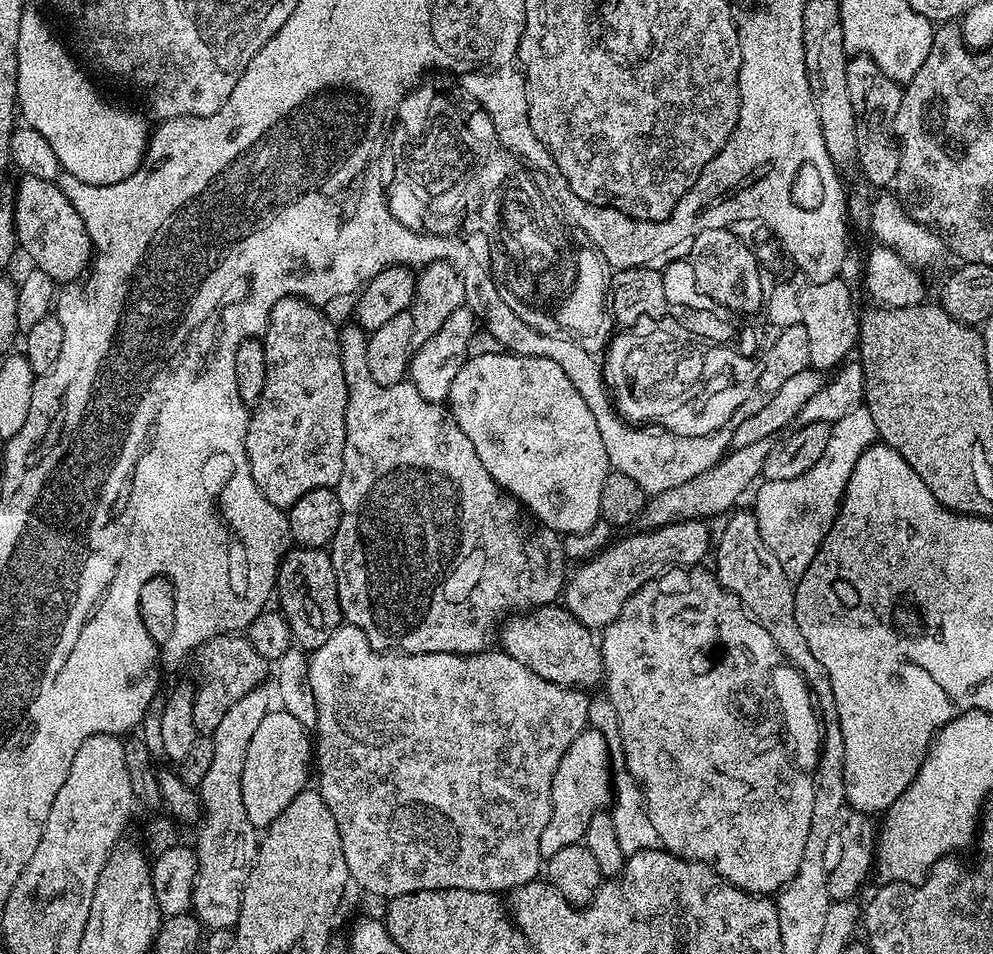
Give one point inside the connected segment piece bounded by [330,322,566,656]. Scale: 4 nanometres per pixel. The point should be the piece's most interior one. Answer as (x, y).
(430, 555)

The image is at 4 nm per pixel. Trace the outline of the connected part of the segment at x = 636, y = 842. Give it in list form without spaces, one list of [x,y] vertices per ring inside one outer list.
[[[600,692],[600,694],[589,697],[587,706],[588,725],[606,738],[609,752],[612,756],[613,762],[613,799],[612,799],[612,821],[614,828],[617,831],[618,844],[625,856],[634,853],[640,853],[642,850],[654,849],[659,847],[660,839],[658,832],[651,825],[649,812],[645,808],[645,798],[640,790],[640,785],[636,779],[629,774],[629,770],[625,767],[624,752],[621,750],[621,726],[618,722],[618,712],[614,708],[614,704],[610,702],[607,693]]]

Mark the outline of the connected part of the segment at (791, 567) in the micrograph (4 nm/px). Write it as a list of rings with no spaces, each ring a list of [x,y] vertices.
[[[861,404],[832,425],[825,453],[805,474],[785,481],[764,480],[757,485],[759,488],[752,511],[758,522],[759,533],[789,580],[799,580],[813,562],[818,546],[825,540],[840,512],[845,488],[858,458],[878,439],[874,418],[867,405]]]

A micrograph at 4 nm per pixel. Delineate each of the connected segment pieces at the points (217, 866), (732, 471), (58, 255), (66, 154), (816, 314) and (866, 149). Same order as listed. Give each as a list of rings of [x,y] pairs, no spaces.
[[[261,686],[250,690],[246,698],[238,698],[238,702],[226,710],[222,722],[218,722],[218,726],[210,733],[214,742],[214,758],[206,778],[202,778],[198,786],[198,793],[203,808],[202,820],[204,824],[208,823],[208,832],[212,836],[200,836],[194,843],[197,874],[191,906],[196,919],[208,930],[235,929],[246,878],[260,848],[261,837],[254,834],[242,802],[242,768],[250,740],[270,709],[270,692],[266,689]]]
[[[776,436],[762,438],[761,441],[731,449],[723,459],[710,470],[704,471],[682,486],[674,486],[671,490],[655,493],[644,505],[641,512],[641,525],[648,530],[661,528],[678,520],[709,519],[722,512],[731,511],[740,496],[761,477],[764,470],[765,458],[773,450],[777,442]]]
[[[25,175],[19,179],[20,185],[17,183],[14,188],[16,239],[23,255],[25,252],[35,268],[50,274],[50,278],[61,285],[79,281],[89,271],[94,255],[92,239],[82,222],[82,214],[78,214],[56,180]]]
[[[35,6],[24,9],[18,30],[19,115],[29,128],[38,130],[58,154],[61,169],[90,186],[110,186],[130,178],[144,162],[150,127],[136,112],[127,112],[100,97],[76,60],[52,37]]]
[[[842,278],[821,282],[811,289],[812,297],[807,297],[804,307],[803,326],[810,338],[809,365],[816,370],[835,369],[853,355],[860,338],[860,316],[852,301],[852,288]]]
[[[852,56],[846,70],[847,89],[855,116],[855,137],[858,143],[857,167],[874,188],[889,187],[901,164],[900,140],[896,136],[896,120],[901,106],[903,87],[889,78],[868,56]]]

